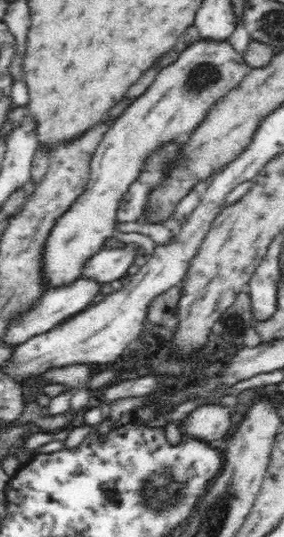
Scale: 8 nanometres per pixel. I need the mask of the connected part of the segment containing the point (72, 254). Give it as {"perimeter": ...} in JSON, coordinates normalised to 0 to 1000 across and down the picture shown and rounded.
{"perimeter":[[[697,76],[669,84],[662,91],[634,99],[627,110],[570,127],[511,171],[472,184],[398,225],[324,291],[303,356],[218,404],[201,408],[197,419],[162,447],[151,467],[151,507],[162,508],[162,523],[180,536],[268,523],[303,486],[359,466],[352,453],[394,443],[394,436],[408,430],[401,425],[401,415],[412,412],[408,378],[419,378],[458,346],[496,328],[514,311],[514,300],[542,283],[592,266],[616,266],[634,251],[683,244],[764,188],[835,162],[856,143],[884,132],[856,102],[835,101],[817,89],[803,78]]]}

